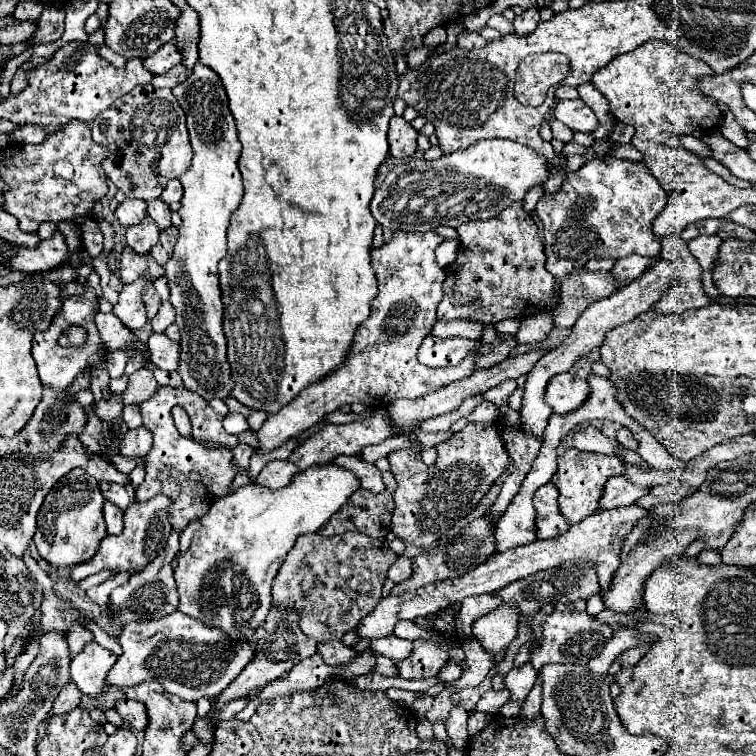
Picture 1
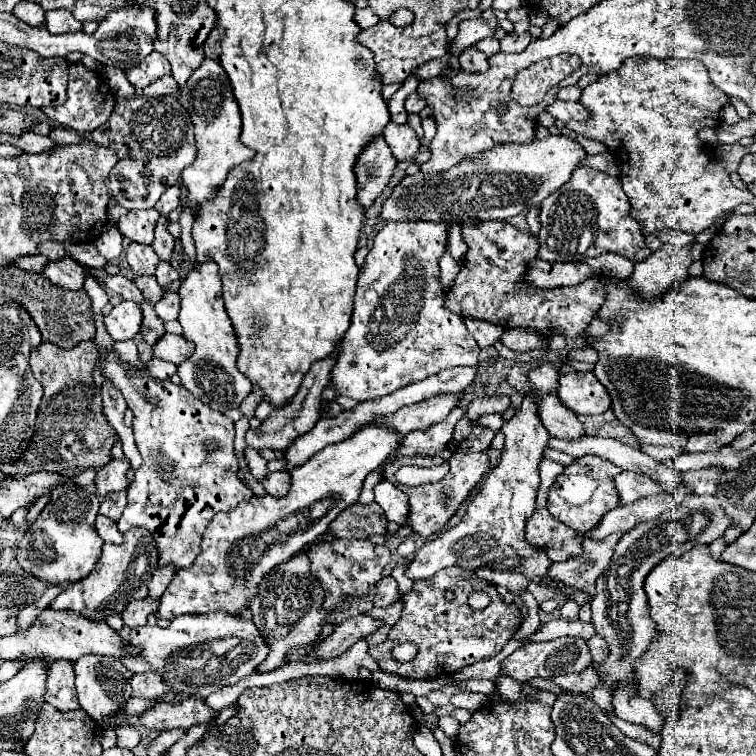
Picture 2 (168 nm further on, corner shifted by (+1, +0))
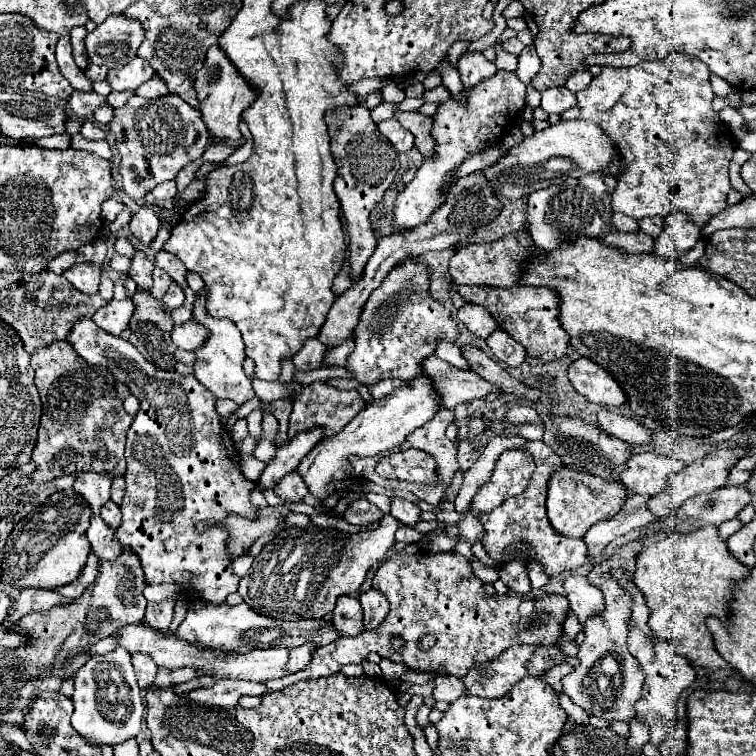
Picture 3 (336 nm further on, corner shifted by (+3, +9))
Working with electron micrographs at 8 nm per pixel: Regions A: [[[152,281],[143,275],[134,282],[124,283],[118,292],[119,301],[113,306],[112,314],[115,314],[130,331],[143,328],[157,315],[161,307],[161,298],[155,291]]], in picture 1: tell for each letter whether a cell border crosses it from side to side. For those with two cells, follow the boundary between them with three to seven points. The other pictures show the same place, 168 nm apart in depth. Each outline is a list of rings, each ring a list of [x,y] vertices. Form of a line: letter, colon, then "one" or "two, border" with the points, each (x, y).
A: two, border (151, 285), (146, 288), (143, 294), (146, 316), (149, 319)

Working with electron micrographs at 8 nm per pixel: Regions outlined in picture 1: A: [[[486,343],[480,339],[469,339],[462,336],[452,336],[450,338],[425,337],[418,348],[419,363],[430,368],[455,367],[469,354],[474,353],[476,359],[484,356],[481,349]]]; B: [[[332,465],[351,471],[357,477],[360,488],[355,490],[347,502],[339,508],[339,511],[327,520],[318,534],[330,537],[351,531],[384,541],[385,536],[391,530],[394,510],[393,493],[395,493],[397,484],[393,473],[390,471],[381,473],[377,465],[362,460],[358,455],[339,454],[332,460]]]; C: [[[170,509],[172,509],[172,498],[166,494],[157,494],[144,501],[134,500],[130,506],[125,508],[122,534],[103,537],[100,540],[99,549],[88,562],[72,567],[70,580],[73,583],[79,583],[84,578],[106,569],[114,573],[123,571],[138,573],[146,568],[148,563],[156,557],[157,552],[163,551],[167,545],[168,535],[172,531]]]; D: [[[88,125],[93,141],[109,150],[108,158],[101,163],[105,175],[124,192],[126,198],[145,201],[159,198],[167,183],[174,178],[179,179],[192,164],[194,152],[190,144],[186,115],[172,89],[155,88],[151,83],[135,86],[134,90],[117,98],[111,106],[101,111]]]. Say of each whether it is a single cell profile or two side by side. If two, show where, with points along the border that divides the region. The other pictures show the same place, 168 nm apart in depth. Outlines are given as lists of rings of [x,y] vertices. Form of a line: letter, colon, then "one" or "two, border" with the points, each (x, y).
A: one
B: two, border (382, 473), (383, 488), (380, 491), (372, 492), (360, 488)
C: one
D: one

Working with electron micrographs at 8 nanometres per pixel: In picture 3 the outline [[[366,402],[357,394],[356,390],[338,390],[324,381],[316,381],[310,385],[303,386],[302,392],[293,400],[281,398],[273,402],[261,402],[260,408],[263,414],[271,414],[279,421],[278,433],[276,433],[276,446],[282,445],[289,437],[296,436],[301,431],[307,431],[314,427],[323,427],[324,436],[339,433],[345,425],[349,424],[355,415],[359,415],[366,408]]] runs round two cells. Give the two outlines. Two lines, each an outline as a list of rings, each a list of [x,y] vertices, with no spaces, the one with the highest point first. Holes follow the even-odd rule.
[[[316,381],[303,386],[302,392],[295,396],[292,401],[294,408],[292,408],[289,416],[290,424],[287,431],[289,437],[296,436],[301,431],[307,431],[317,426],[323,427],[324,436],[339,433],[345,425],[354,419],[355,415],[359,415],[359,412],[366,408],[367,404],[360,398],[356,390],[341,391],[324,381]]]
[[[281,398],[274,400],[273,402],[261,402],[260,408],[263,414],[271,414],[276,417],[277,421],[279,421],[279,429],[278,433],[276,433],[277,442],[276,446],[282,445],[286,439],[289,439],[287,435],[289,421],[290,421],[290,413],[292,411],[293,401],[288,398]]]

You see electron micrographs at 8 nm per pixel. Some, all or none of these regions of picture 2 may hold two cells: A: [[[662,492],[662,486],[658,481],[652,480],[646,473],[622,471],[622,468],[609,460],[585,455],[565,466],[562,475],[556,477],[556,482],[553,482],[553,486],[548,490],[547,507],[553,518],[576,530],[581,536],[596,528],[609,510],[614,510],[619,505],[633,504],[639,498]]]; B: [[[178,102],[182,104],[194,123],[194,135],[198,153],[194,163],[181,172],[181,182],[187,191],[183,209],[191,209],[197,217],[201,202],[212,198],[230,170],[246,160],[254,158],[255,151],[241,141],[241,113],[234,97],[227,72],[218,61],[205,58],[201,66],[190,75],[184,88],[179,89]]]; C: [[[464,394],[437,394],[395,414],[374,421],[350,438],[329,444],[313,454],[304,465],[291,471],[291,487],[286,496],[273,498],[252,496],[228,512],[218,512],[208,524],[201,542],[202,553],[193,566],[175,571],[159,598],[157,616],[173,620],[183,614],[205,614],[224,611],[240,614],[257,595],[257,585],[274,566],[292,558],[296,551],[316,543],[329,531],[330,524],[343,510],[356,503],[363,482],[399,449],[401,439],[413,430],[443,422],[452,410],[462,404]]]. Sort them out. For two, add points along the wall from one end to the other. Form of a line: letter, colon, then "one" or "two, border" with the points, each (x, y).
A: two, border (623, 471), (613, 479), (619, 504)
B: one
C: two, border (373, 424), (389, 425), (401, 438)

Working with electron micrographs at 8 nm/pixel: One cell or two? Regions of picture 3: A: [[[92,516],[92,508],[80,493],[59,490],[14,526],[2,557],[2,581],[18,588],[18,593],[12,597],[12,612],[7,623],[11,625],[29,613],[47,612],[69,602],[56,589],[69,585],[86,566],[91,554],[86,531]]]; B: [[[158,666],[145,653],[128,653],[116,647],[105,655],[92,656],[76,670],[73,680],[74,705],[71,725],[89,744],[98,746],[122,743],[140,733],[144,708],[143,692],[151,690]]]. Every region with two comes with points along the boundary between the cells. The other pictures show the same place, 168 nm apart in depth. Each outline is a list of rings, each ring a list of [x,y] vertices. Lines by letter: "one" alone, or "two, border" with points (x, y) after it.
A: two, border (18, 589), (40, 587), (55, 590)
B: two, border (131, 654), (130, 660), (135, 679), (142, 692)

